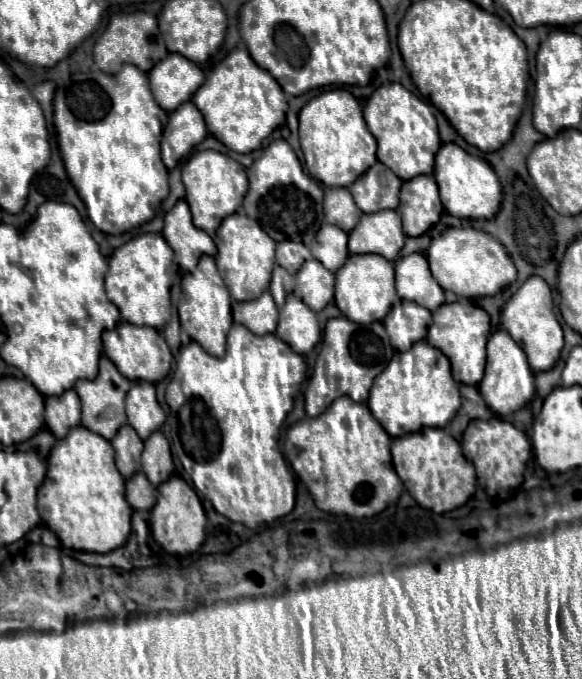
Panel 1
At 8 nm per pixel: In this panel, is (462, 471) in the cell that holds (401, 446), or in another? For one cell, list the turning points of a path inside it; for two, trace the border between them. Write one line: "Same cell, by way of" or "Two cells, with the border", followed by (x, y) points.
Same cell, by way of (427, 446), (439, 458), (443, 468)

